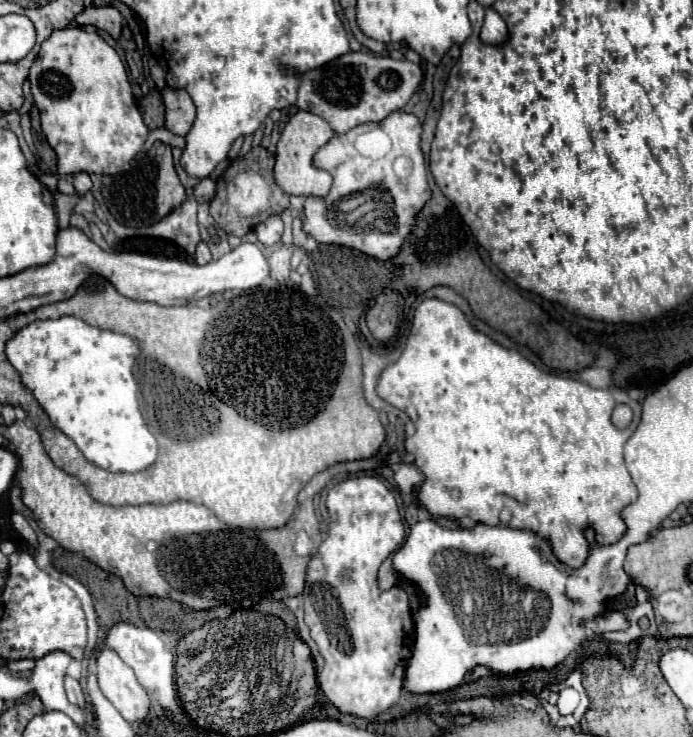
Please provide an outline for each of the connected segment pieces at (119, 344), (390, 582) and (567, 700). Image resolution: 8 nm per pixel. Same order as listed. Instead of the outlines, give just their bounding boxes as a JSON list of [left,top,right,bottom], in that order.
[[5,316,157,472],[379,555,397,590],[557,688,579,714]]

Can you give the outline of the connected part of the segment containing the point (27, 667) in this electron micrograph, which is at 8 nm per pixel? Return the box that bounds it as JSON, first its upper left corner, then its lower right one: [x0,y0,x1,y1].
[7,658,35,672]

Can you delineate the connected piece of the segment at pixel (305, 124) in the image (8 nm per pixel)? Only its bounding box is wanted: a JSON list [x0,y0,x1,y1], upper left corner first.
[275,110,333,196]

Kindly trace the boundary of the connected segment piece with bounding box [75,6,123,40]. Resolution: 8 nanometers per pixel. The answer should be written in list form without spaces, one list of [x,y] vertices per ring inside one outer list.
[[[101,6],[101,8],[85,8],[77,18],[75,22],[79,26],[95,26],[99,30],[105,30],[111,34],[111,38],[119,38],[121,34],[121,28],[123,28],[123,18],[121,14],[117,12],[117,8],[113,6]]]

